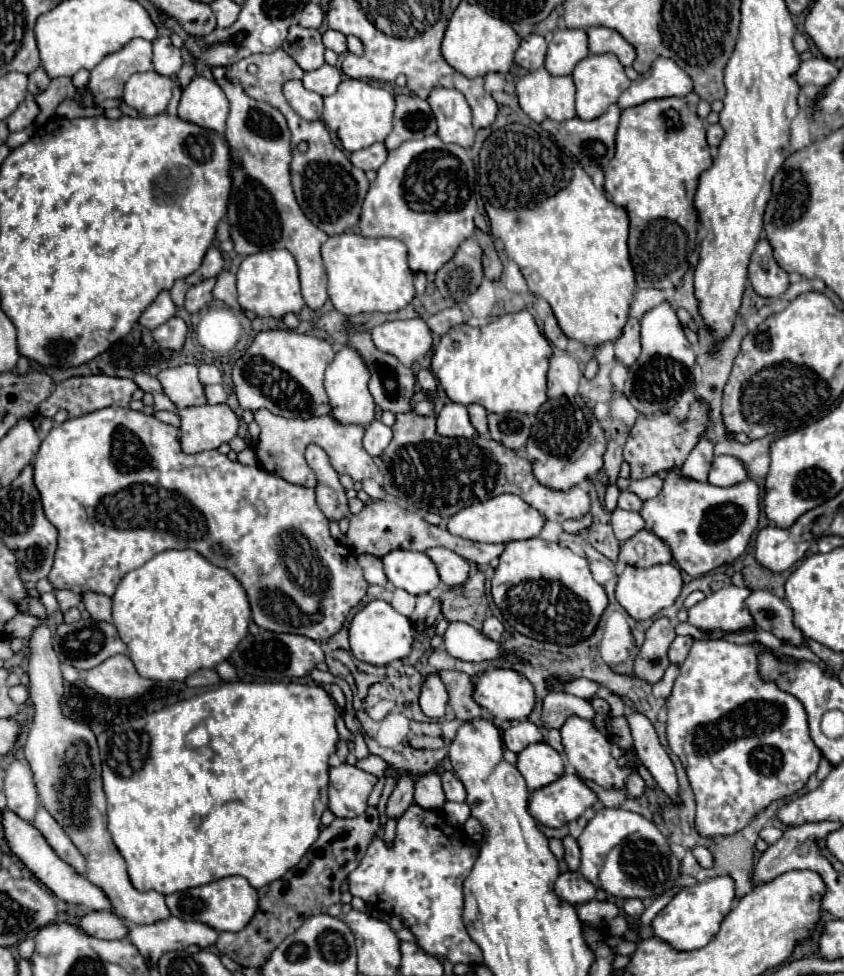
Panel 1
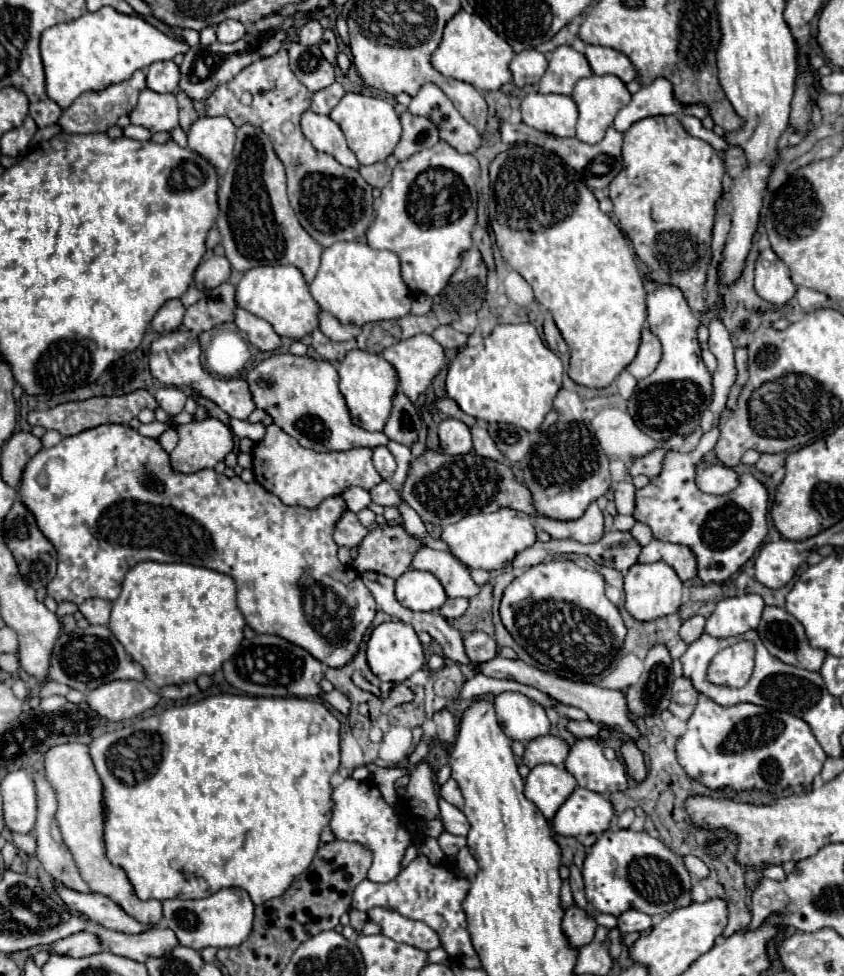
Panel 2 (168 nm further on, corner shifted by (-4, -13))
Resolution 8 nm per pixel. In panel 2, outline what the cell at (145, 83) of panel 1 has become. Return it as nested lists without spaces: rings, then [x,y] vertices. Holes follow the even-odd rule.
[[[144,89],[138,105],[130,113],[132,125],[156,131],[172,131],[178,127],[178,103],[174,93],[154,93]]]

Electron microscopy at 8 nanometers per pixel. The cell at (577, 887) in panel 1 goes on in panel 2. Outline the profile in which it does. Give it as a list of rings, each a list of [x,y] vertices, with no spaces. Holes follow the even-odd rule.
[[[572,905],[570,909],[564,911],[562,931],[564,931],[570,947],[572,949],[580,949],[580,947],[588,945],[594,939],[596,921],[590,919],[584,909],[578,909],[576,905]]]

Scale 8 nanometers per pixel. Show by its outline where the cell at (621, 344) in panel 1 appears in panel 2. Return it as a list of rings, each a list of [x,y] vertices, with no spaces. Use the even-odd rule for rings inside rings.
[[[644,327],[638,355],[636,355],[636,359],[628,365],[628,371],[630,371],[636,379],[644,379],[644,377],[648,377],[648,375],[656,369],[660,357],[662,357],[662,347],[660,347],[658,337],[656,337],[648,327]]]

